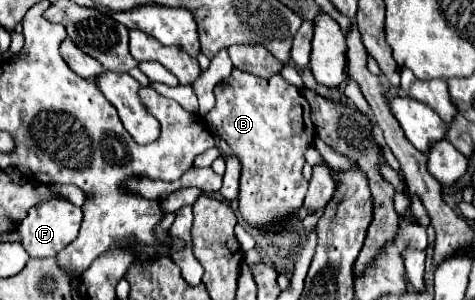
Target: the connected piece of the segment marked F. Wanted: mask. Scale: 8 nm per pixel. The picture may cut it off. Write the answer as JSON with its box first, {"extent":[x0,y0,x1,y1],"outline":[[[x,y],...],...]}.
{"extent":[18,199,82,257],"outline":[[[52,199],[48,203],[40,203],[40,207],[34,207],[34,211],[30,211],[26,219],[20,223],[18,231],[22,235],[22,245],[30,257],[56,257],[68,243],[72,243],[72,239],[76,239],[80,221],[82,221],[80,207],[64,199]]]}

